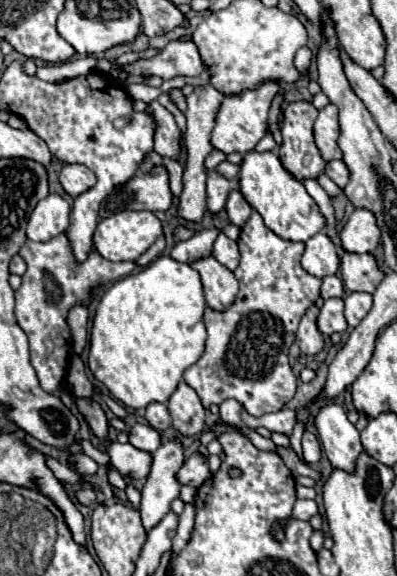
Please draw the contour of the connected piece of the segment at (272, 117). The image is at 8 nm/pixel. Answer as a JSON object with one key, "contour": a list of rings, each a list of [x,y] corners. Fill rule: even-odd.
{"contour":[[[279,93],[279,95],[275,97],[275,101],[273,101],[271,111],[269,111],[269,125],[271,125],[271,133],[273,133],[277,145],[281,145],[281,141],[283,141],[283,139],[281,139],[281,133],[279,133],[279,129],[277,129],[277,115],[279,115],[279,105],[281,105],[281,101],[283,101],[283,95]]]}

